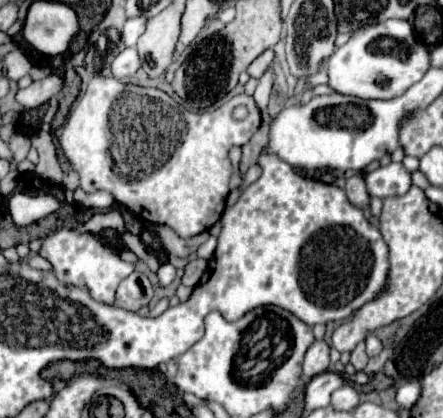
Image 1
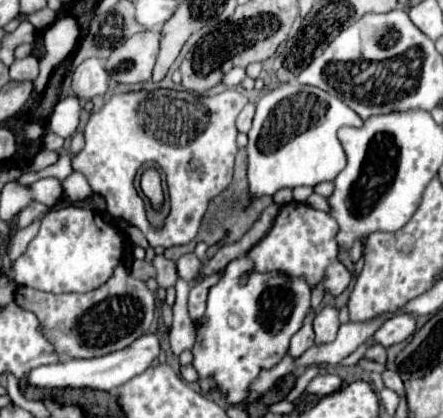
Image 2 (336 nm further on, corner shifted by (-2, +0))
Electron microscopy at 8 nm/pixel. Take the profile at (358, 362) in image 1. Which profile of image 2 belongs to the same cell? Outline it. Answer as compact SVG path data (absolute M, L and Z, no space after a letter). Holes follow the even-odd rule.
M374 344L366 350L366 360L374 360L374 362L386 362L386 348L382 348L380 344Z

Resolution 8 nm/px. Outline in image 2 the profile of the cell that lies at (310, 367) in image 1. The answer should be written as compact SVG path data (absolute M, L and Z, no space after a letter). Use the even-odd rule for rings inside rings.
M324 308L322 312L316 314L314 322L314 344L320 346L320 344L328 344L336 338L336 332L340 328L340 322L338 322L338 310L336 308Z

